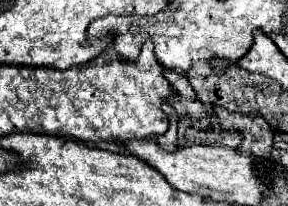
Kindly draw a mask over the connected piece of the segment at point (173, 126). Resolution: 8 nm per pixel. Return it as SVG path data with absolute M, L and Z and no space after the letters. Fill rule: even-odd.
M177 118L169 120L169 130L157 138L157 144L167 152L173 152L177 148Z

